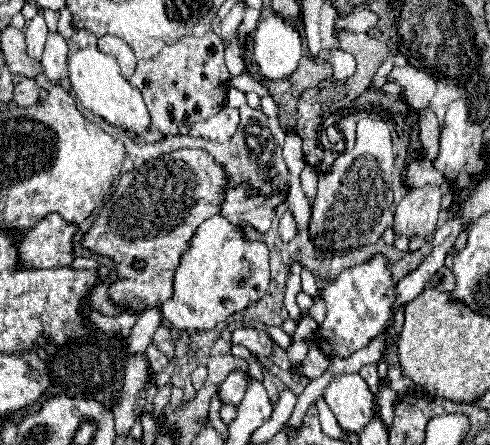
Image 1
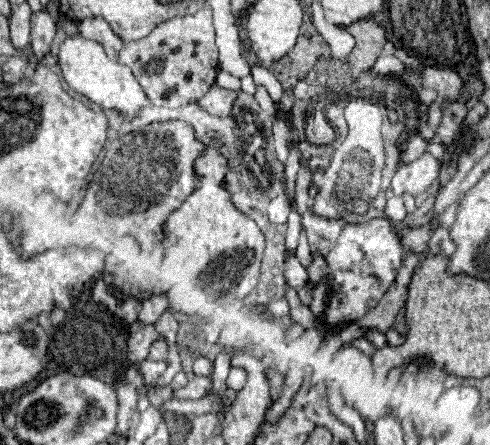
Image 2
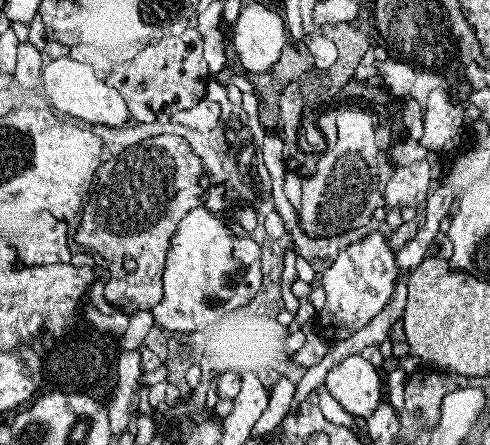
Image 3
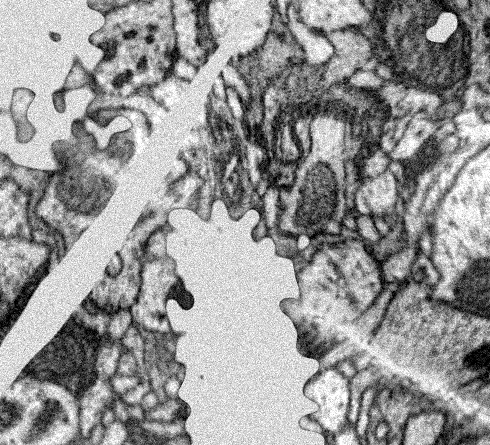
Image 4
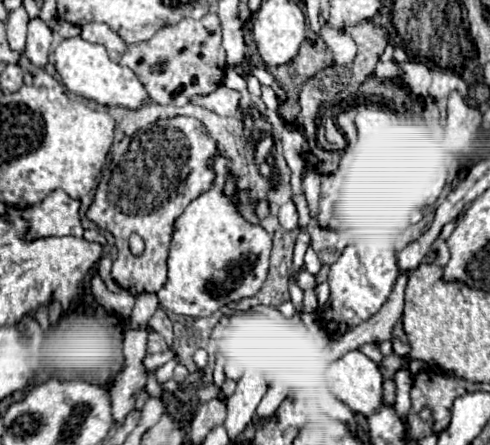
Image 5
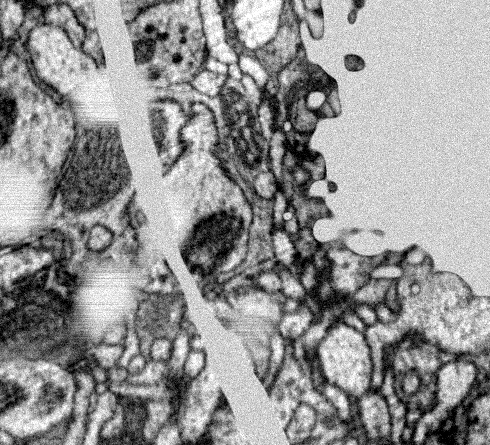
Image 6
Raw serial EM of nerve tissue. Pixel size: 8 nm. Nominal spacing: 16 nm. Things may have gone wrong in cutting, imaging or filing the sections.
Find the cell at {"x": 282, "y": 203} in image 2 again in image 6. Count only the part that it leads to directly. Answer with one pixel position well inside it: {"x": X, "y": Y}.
{"x": 265, "y": 184}

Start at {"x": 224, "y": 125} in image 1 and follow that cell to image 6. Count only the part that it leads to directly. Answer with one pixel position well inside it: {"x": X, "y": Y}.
{"x": 208, "y": 83}

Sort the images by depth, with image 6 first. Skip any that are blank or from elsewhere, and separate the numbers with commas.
6, 2, 4, 5, 3, 1

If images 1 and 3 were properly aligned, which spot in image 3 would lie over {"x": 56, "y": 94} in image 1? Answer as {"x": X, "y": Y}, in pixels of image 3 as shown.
{"x": 30, "y": 103}

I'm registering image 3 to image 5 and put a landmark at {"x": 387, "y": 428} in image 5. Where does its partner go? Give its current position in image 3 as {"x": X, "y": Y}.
{"x": 385, "y": 430}

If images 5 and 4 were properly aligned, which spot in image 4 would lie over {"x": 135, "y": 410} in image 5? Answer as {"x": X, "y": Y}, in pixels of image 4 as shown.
{"x": 100, "y": 426}

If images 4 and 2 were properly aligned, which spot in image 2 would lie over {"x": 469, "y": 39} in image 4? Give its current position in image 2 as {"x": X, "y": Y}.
{"x": 465, "y": 9}

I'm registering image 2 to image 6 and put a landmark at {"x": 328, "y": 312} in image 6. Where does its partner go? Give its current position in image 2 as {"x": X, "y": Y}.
{"x": 336, "y": 336}

